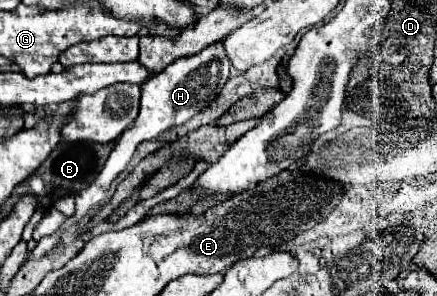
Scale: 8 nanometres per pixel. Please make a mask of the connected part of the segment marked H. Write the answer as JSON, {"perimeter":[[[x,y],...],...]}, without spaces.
{"perimeter":[[[215,43],[213,47],[205,47],[205,51],[201,51],[197,55],[177,59],[165,71],[161,71],[157,75],[151,75],[145,83],[141,83],[141,107],[139,107],[135,123],[127,131],[123,131],[123,135],[113,143],[113,149],[111,149],[103,169],[93,179],[93,183],[89,187],[81,189],[81,193],[75,195],[75,215],[67,217],[67,221],[53,235],[43,237],[37,243],[37,247],[33,251],[29,251],[27,259],[41,259],[41,257],[45,257],[51,249],[57,247],[57,243],[61,241],[61,235],[65,233],[65,229],[69,229],[71,225],[81,223],[81,219],[93,207],[105,205],[105,195],[107,195],[107,189],[109,189],[111,181],[127,167],[127,163],[131,161],[137,145],[141,141],[145,141],[145,139],[153,139],[153,137],[161,135],[167,129],[183,125],[193,115],[197,115],[201,109],[205,109],[211,101],[215,101],[219,97],[225,81],[229,79],[229,69],[231,69],[231,63],[229,63],[229,59],[225,59],[225,53],[221,51],[221,43]]]}

